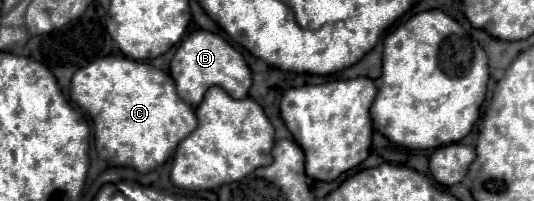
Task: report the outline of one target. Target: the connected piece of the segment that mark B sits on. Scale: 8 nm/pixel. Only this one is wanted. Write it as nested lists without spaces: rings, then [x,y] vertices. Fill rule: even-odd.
[[[195,30],[179,44],[171,60],[171,76],[175,80],[177,94],[191,106],[199,106],[203,94],[211,86],[223,88],[231,98],[245,98],[251,88],[251,72],[243,56],[221,36],[207,30]]]

